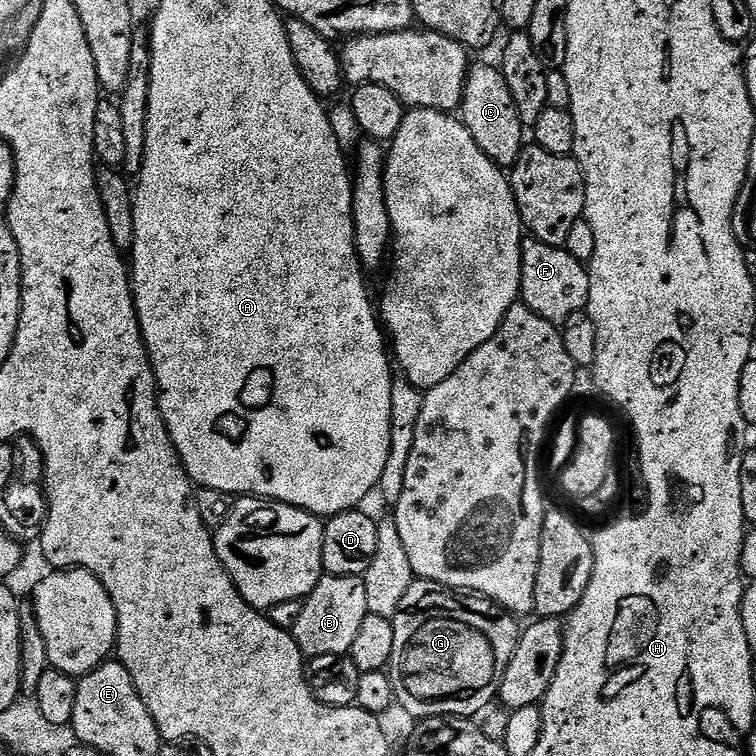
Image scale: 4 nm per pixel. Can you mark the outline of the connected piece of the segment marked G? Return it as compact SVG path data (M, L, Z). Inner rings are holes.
M419 578L413 579L391 621L394 626L394 654L390 654L390 662L386 671L392 683L392 695L395 703L397 705L401 704L410 715L428 716L424 718L464 718L460 716L472 716L475 712L478 712L478 714L483 713L489 707L487 704L495 699L496 693L499 693L502 674L518 646L522 631L521 625L516 625L518 623L517 617L513 613L506 612L503 608L493 604L491 600L485 600L483 596L461 592L455 588L447 588L441 584Z

